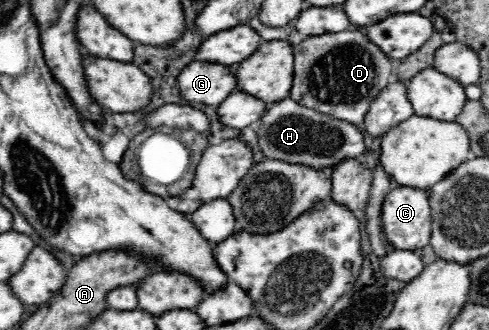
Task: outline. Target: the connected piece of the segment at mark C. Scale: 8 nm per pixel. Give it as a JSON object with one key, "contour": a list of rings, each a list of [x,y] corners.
{"contour":[[[398,186],[385,194],[381,204],[381,233],[390,249],[418,252],[430,244],[431,207],[429,207],[428,190],[413,189],[409,186]]]}

